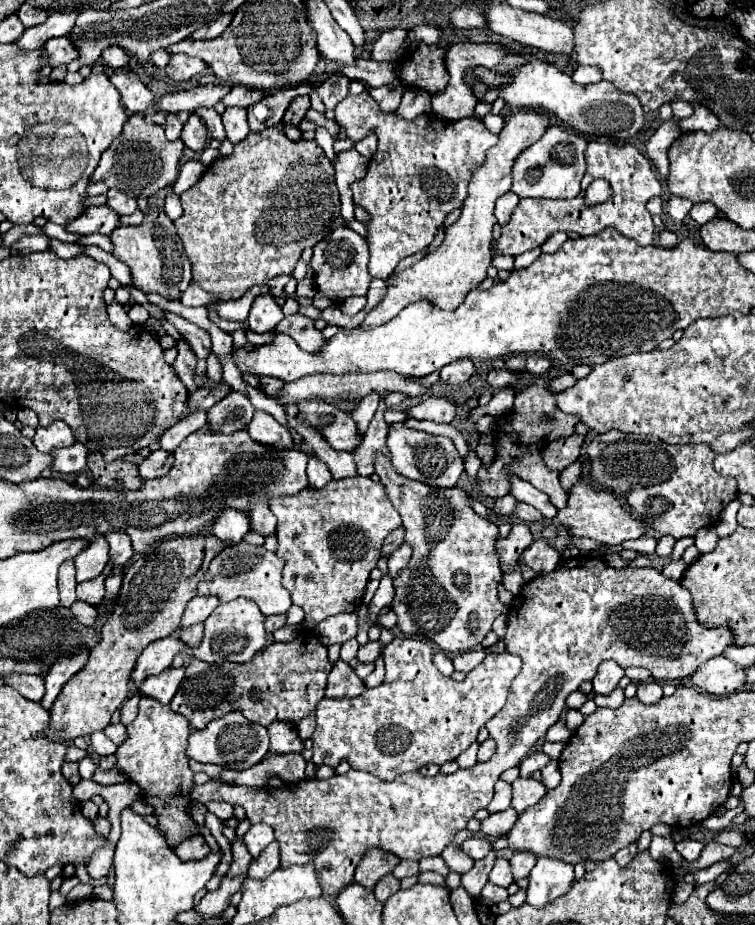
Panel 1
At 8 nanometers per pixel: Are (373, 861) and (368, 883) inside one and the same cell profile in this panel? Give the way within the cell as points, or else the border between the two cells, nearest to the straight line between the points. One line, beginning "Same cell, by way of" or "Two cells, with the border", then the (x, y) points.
Same cell, by way of (365, 873)

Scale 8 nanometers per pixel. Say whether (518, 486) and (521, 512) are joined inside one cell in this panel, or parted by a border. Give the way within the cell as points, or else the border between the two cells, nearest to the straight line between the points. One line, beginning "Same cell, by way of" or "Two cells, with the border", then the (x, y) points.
Two cells, with the border (519, 502), (529, 504), (530, 506), (536, 508), (536, 510), (539, 510), (545, 516), (546, 521)

